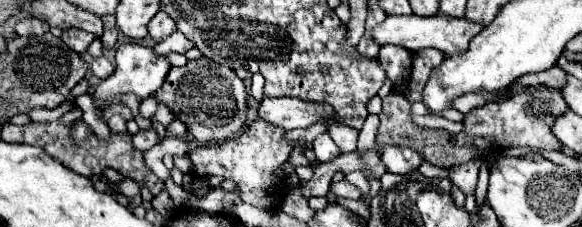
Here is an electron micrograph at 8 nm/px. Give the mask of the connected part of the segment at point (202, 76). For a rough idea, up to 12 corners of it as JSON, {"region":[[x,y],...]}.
{"region":[[205,56],[155,94],[193,142],[247,126],[243,80]]}

